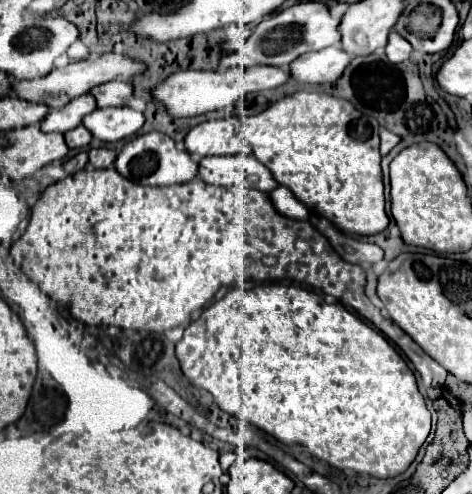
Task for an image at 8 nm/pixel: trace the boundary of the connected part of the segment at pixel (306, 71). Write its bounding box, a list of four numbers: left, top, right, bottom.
[289,47,351,83]

